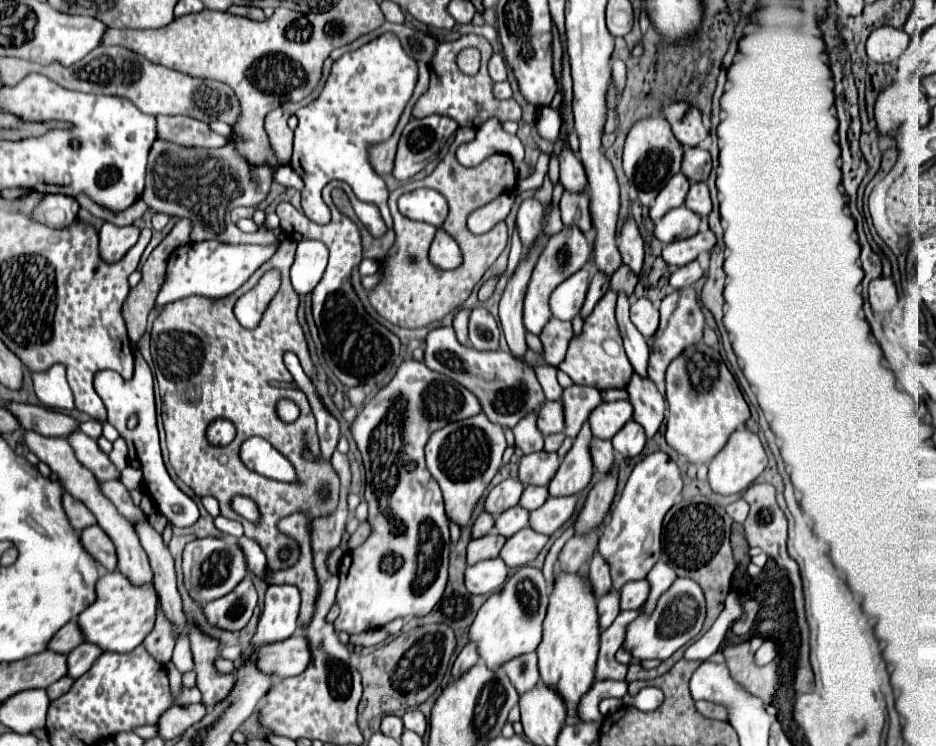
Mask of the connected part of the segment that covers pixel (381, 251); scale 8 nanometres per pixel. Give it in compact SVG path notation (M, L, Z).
M355 218L355 222L357 222L361 236L363 236L363 256L371 258L371 260L383 260L385 254L389 252L389 248L393 246L393 240L395 240L393 230L387 230L381 238L375 238L367 232L367 228L357 218Z

